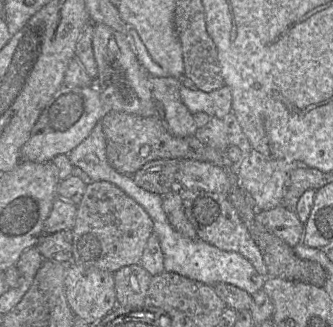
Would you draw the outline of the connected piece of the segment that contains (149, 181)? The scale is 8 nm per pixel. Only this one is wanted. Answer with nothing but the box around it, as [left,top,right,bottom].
[132,159,178,195]

